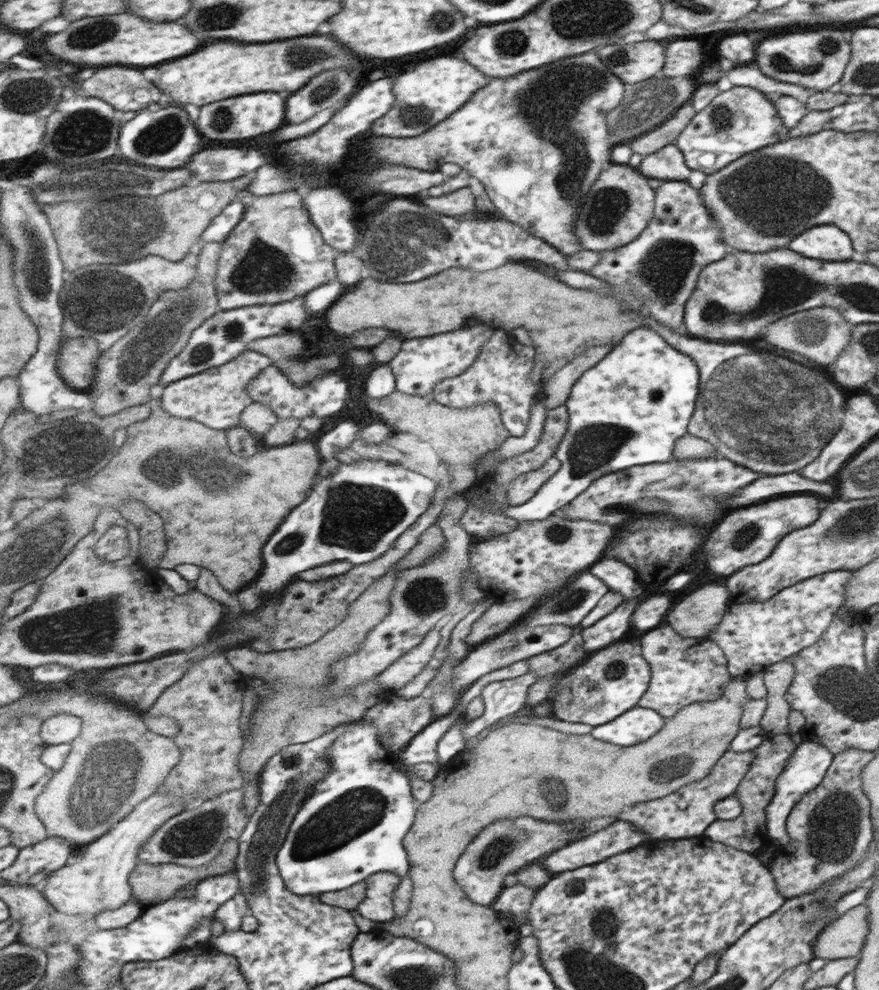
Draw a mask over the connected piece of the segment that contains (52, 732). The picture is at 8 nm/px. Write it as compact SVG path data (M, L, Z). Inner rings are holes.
M59 714L42 722L40 736L49 746L73 744L83 733L83 718L73 714Z

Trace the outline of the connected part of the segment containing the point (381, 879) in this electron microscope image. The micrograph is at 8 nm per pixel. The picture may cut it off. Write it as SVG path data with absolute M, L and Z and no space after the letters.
M395 872L376 873L367 882L368 892L358 911L367 919L383 922L397 918L394 912L394 891L401 881Z

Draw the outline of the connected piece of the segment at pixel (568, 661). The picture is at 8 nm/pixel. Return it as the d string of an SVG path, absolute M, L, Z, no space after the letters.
M576 629L573 635L562 646L537 654L527 659L529 672L537 676L537 680L557 674L557 672L568 671L583 659L587 658L583 645L581 630Z

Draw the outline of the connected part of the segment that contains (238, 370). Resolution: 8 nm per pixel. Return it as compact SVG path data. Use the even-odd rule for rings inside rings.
M248 349L224 366L177 380L161 389L162 406L177 417L194 419L218 430L234 428L241 424L244 411L257 402L251 395L251 382L258 380L273 364L271 356Z

